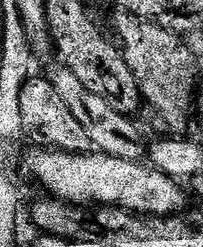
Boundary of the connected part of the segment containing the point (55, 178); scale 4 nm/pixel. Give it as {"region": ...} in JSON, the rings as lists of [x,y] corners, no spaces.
{"region":[[[41,149],[38,155],[29,155],[25,159],[25,167],[29,175],[37,179],[46,196],[62,199],[64,203],[74,205],[100,205],[103,207],[121,207],[124,211],[131,211],[134,215],[167,215],[177,217],[182,214],[185,207],[185,191],[178,180],[167,177],[156,167],[146,165],[135,159],[111,157],[100,153],[86,153],[74,155],[72,151],[59,151],[56,149]]]}

